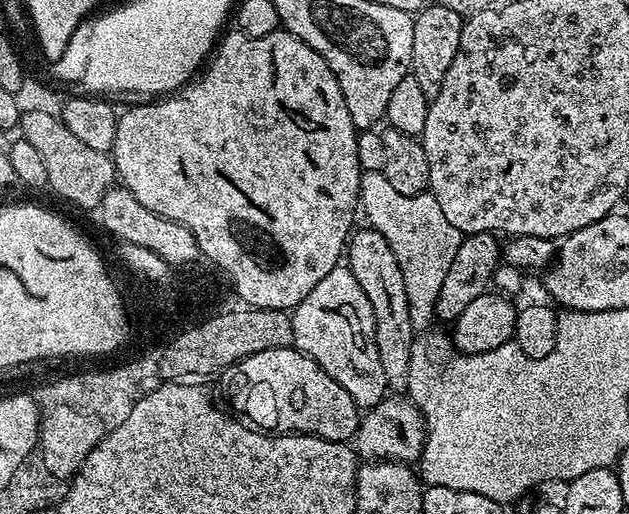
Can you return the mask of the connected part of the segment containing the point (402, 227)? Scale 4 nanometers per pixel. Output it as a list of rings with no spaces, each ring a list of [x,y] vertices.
[[[363,172],[360,182],[360,208],[366,211],[365,223],[376,229],[392,246],[396,262],[400,264],[400,274],[404,276],[404,291],[408,293],[408,310],[415,329],[422,330],[435,319],[434,303],[440,294],[440,282],[460,250],[463,233],[444,218],[440,202],[429,191],[419,196],[405,196],[392,190],[382,172]]]

